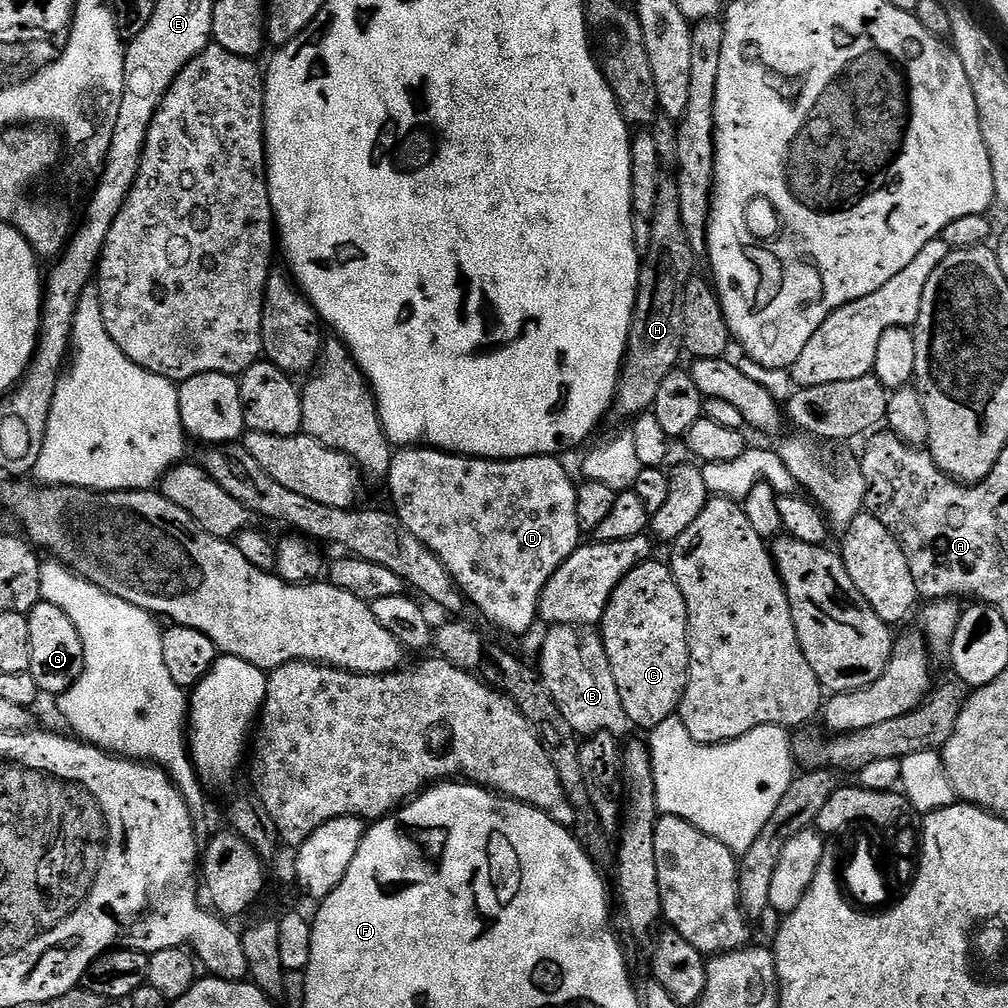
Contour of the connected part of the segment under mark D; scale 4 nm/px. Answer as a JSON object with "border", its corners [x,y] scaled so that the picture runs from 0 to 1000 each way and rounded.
{"border":[[[401,442],[396,445],[389,453],[389,461],[385,467],[385,475],[383,477],[383,483],[385,483],[385,488],[389,491],[388,503],[393,509],[393,513],[399,518],[399,522],[403,522],[403,526],[407,526],[407,530],[411,530],[411,534],[415,534],[415,538],[419,538],[424,542],[431,551],[438,558],[438,562],[442,562],[442,565],[450,573],[450,577],[456,583],[456,588],[458,588],[465,600],[468,599],[489,619],[492,623],[497,623],[500,627],[505,627],[508,631],[516,631],[519,627],[524,627],[528,623],[528,618],[533,618],[534,608],[536,605],[536,590],[538,585],[542,581],[542,577],[546,577],[546,573],[550,573],[550,569],[554,565],[554,562],[558,562],[558,558],[562,558],[562,554],[565,554],[565,550],[569,550],[572,544],[576,543],[577,540],[577,529],[575,523],[573,522],[573,506],[571,505],[571,485],[572,481],[567,480],[567,476],[563,473],[563,468],[562,465],[556,461],[557,457],[550,452],[523,452],[517,456],[473,456],[471,452],[453,452],[449,449],[439,447],[435,444],[422,444],[420,442]]]}

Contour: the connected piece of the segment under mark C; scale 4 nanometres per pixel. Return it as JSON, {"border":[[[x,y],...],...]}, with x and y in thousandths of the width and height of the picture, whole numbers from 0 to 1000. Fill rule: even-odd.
{"border":[[[640,558],[634,560],[629,565],[625,565],[625,569],[621,569],[621,573],[617,573],[617,577],[609,585],[609,589],[605,593],[605,597],[599,606],[599,614],[597,616],[597,634],[600,641],[601,651],[604,653],[605,663],[608,665],[609,677],[613,681],[613,690],[617,694],[617,700],[623,709],[626,717],[631,722],[640,722],[646,724],[653,721],[657,716],[661,716],[661,712],[672,709],[675,693],[679,691],[679,686],[683,680],[683,606],[681,605],[681,597],[677,585],[673,585],[673,577],[669,573],[666,563],[662,559],[651,560],[652,558]]]}

